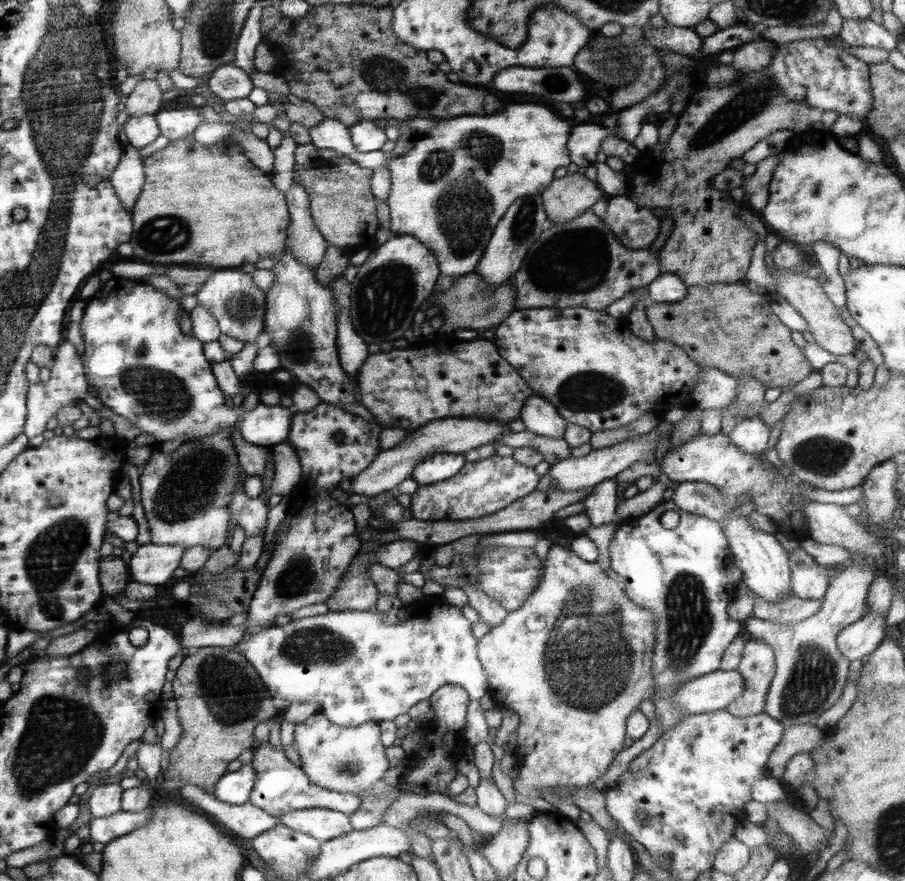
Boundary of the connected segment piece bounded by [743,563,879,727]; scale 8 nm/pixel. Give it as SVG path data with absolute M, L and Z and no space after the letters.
M852 563L846 568L839 567L839 573L830 582L819 611L805 621L786 624L785 622L756 618L752 614L743 620L743 630L748 632L751 638L760 639L770 645L775 652L775 675L768 687L763 708L763 712L770 718L778 720L786 727L815 723L823 712L837 703L850 674L850 660L839 651L837 636L843 628L858 622L868 612L866 602L868 587L874 580L874 571L878 564L858 565Z

